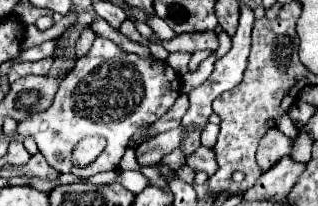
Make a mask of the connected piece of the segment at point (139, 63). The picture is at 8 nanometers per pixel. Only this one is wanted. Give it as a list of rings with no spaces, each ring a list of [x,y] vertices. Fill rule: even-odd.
[[[97,37],[91,51],[83,55],[61,81],[53,105],[45,113],[19,123],[17,141],[33,135],[39,151],[55,171],[73,173],[81,179],[87,179],[95,173],[117,169],[133,133],[163,117],[179,97],[179,89],[181,79],[165,59],[127,53],[111,39]],[[87,135],[103,135],[107,139],[107,147],[93,163],[75,167],[71,161],[73,149]]]

